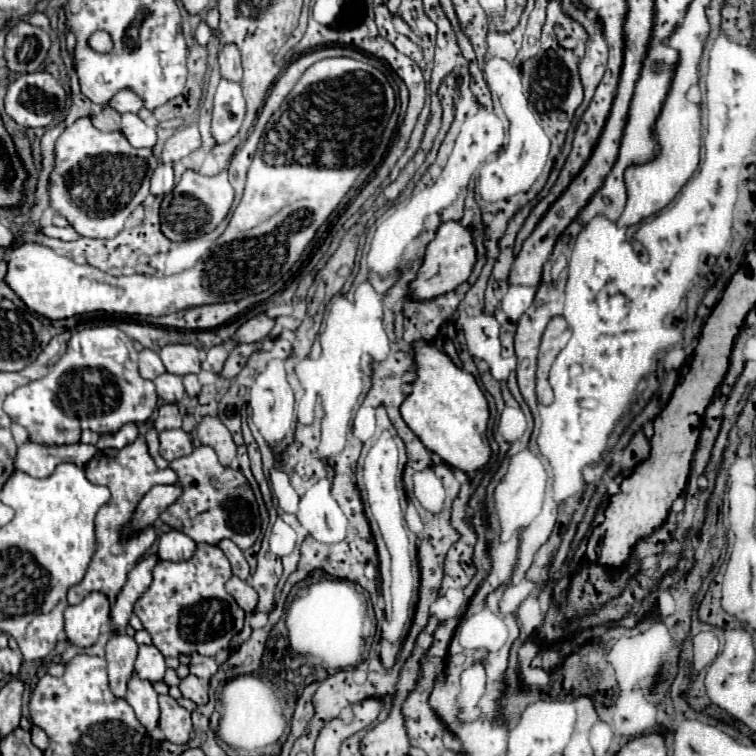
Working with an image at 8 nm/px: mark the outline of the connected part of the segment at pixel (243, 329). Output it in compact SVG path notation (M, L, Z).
M256 314L236 330L236 342L260 342L272 330L274 320L266 314Z

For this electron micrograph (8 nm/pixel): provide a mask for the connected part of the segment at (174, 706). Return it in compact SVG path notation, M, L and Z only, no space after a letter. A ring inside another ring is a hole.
M160 696L160 730L164 732L166 740L174 744L186 744L194 732L190 712L182 708L172 696Z

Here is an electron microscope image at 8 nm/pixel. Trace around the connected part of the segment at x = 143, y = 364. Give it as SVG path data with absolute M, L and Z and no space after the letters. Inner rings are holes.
M144 348L140 352L140 374L142 374L142 378L154 380L158 374L164 374L164 372L166 372L166 368L164 368L158 352Z

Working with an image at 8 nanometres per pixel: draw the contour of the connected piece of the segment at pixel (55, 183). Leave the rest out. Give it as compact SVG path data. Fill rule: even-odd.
M78 118L72 126L68 126L54 148L54 168L48 180L48 198L50 206L68 220L68 224L80 234L88 238L114 238L134 212L138 204L150 194L148 178L156 168L156 158L150 148L134 148L126 140L122 132L100 132L92 126L90 118Z

